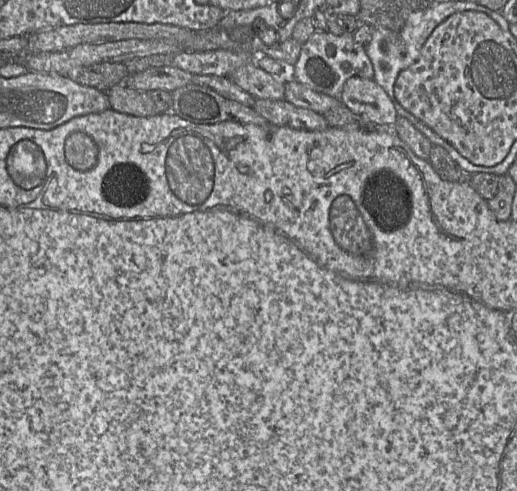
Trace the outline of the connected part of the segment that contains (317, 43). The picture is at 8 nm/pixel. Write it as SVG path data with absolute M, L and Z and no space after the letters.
M316 31L302 45L294 66L294 79L308 88L332 97L339 97L344 83L353 76L373 79L374 70L365 47L354 41L353 33L336 36L326 31Z

